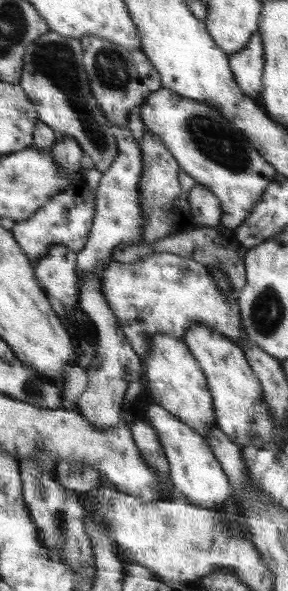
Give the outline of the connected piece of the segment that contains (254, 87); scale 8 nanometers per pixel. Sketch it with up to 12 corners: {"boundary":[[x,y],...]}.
{"boundary":[[255,32],[230,55],[233,74],[247,97],[262,93],[265,49]]}

